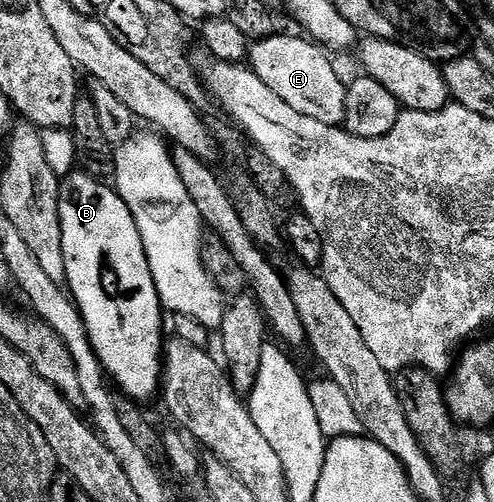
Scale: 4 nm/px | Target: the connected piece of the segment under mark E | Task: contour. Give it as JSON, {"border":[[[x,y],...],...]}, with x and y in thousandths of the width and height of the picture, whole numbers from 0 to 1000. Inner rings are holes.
{"border":[[[561,66],[543,78],[520,78],[508,88],[500,124],[510,143],[587,217],[603,217],[619,233],[636,233],[636,241],[652,241],[670,253],[688,253],[696,243],[696,211],[700,209],[700,165],[688,159],[680,133],[670,125],[666,104],[621,74],[597,78],[591,70]]]}

